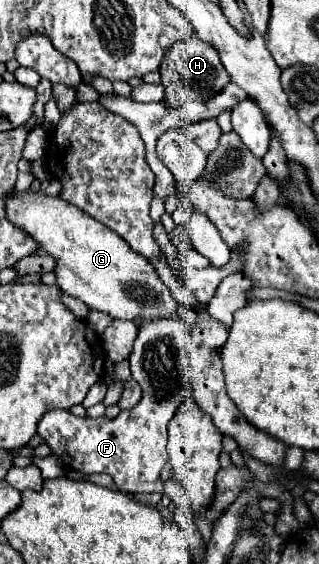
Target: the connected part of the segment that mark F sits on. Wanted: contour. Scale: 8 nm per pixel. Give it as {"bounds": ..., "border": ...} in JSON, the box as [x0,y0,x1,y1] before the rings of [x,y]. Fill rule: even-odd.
{"bounds":[38,318,192,492],"border":[[[162,318],[162,320],[150,320],[150,324],[142,324],[133,350],[129,357],[130,370],[133,379],[142,379],[142,400],[134,410],[120,412],[114,420],[108,418],[78,418],[68,410],[52,410],[48,412],[40,424],[38,434],[44,438],[44,442],[50,446],[50,450],[66,464],[84,472],[84,474],[110,474],[114,478],[114,484],[122,492],[160,492],[160,462],[168,458],[166,454],[166,426],[170,418],[176,414],[178,406],[192,396],[192,384],[190,384],[190,364],[188,364],[188,324],[182,318]]]}

